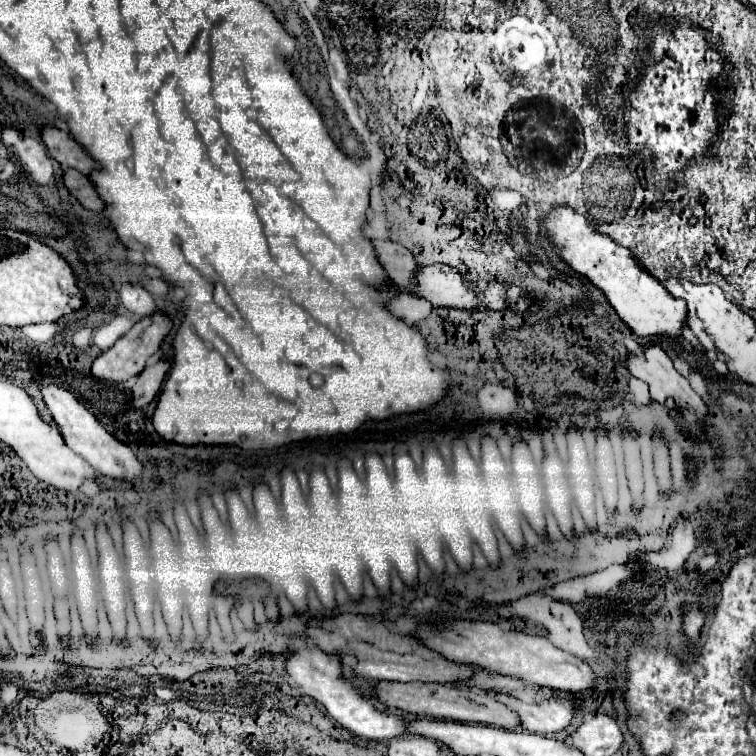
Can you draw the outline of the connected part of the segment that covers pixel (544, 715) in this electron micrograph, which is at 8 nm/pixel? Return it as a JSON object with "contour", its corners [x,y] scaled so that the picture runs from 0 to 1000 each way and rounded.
{"contour":[[[655,918],[655,923],[657,929],[673,934],[673,939],[687,947],[687,958],[700,968],[734,971],[739,966],[747,966],[758,950],[758,939],[753,937],[753,931],[739,923],[716,926],[708,931],[689,929],[687,923],[673,918]]]}

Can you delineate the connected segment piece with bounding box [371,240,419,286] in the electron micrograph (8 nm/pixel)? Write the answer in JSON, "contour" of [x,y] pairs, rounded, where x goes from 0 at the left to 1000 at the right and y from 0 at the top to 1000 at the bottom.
{"contour":[[[491,317],[491,323],[512,368],[520,368],[522,376],[536,378],[536,373],[541,373],[541,357],[554,357],[536,325],[515,317]]]}

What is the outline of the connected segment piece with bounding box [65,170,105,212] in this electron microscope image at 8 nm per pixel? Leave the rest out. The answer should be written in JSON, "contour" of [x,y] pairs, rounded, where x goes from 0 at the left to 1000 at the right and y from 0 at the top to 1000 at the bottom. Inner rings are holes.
{"contour":[[[89,225],[86,228],[86,246],[91,249],[91,254],[97,251],[94,257],[102,259],[104,267],[112,275],[118,275],[123,280],[136,280],[139,278],[139,267],[131,262],[128,251],[123,254],[123,243],[120,243],[115,230],[107,230],[102,225]]]}

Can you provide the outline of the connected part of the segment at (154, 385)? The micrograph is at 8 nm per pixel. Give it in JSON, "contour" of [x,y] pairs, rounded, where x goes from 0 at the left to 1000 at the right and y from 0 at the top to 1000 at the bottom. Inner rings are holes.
{"contour":[[[213,474],[210,479],[205,479],[202,484],[192,487],[184,495],[184,503],[176,511],[176,537],[187,540],[187,537],[197,534],[205,526],[205,521],[210,519],[213,505],[218,503],[218,495],[224,492],[224,487],[226,487],[224,476]]]}

